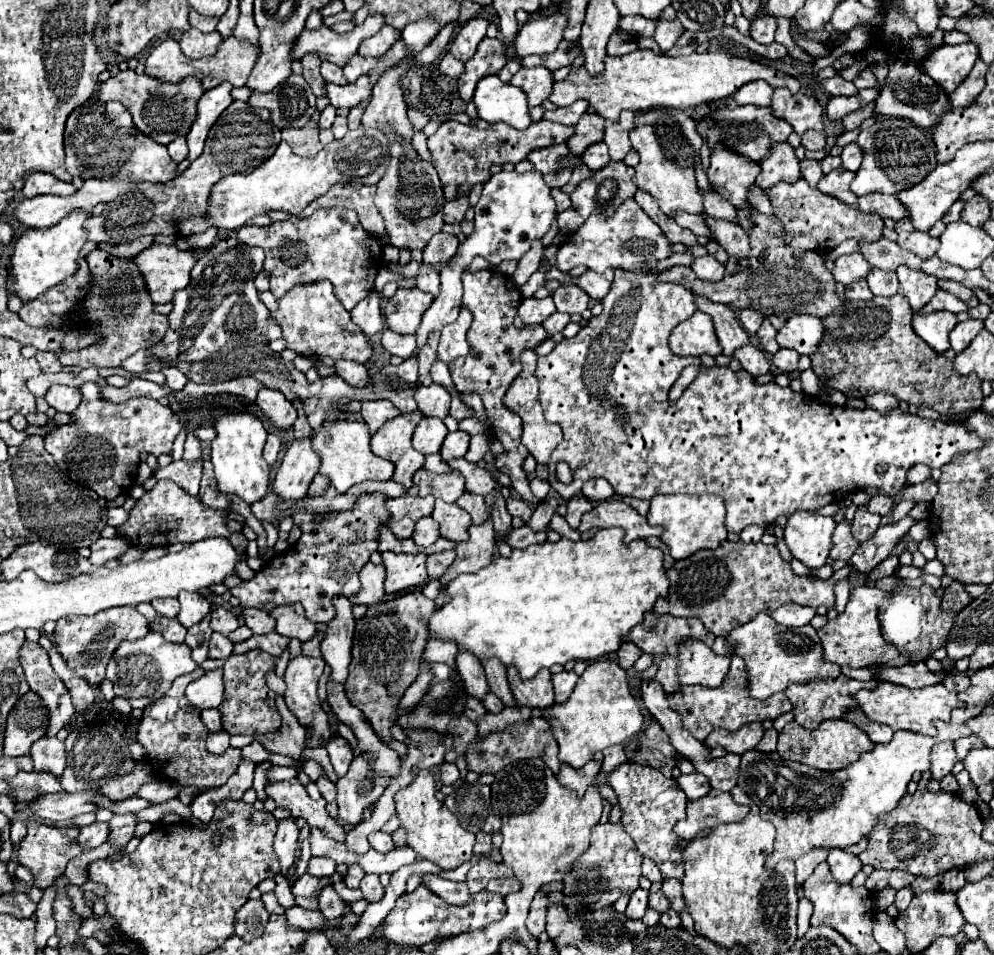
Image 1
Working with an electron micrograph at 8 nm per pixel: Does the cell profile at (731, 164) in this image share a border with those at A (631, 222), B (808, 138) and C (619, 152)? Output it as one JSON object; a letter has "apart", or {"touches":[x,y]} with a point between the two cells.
{"A":"apart","B":"apart","C":"apart"}

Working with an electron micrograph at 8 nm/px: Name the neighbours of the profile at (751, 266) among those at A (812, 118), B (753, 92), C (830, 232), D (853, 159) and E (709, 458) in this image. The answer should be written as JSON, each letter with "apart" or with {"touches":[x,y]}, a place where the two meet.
{"A":"apart","B":"apart","C":{"touches":[788,242]},"D":"apart","E":{"touches":[676,283]}}

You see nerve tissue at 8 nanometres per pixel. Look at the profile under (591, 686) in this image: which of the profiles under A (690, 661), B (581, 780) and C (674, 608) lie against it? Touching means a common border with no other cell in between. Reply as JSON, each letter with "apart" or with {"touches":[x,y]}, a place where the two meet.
{"A":"apart","B":{"touches":[575,767]},"C":"apart"}

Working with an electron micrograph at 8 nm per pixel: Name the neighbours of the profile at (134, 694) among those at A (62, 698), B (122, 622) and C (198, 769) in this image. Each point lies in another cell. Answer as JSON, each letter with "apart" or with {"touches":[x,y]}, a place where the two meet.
{"A":"apart","B":{"touches":[115,649]},"C":{"touches":[170,686]}}

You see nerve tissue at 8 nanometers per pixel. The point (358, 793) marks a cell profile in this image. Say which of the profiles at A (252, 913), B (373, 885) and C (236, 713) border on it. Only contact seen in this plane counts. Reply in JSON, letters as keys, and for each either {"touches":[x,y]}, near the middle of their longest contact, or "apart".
{"A":"apart","B":"apart","C":"apart"}

